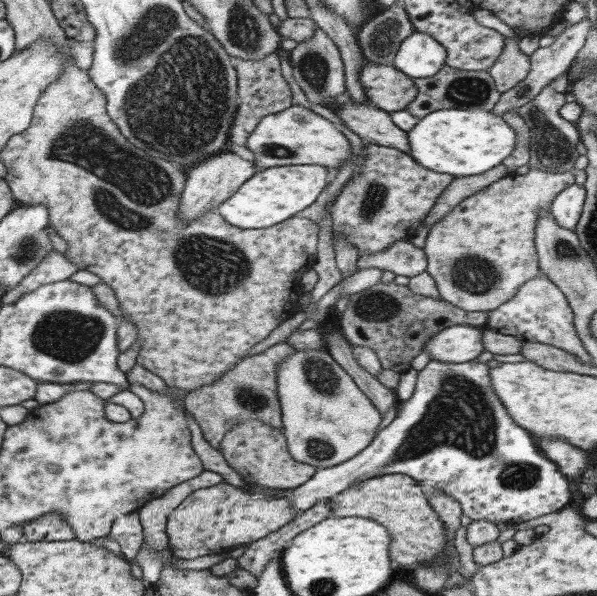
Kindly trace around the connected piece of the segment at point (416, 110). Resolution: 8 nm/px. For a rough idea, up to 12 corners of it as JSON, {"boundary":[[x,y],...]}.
{"boundary":[[443,65],[412,78],[405,107],[422,118],[438,109],[486,109],[501,95],[487,71]]}

